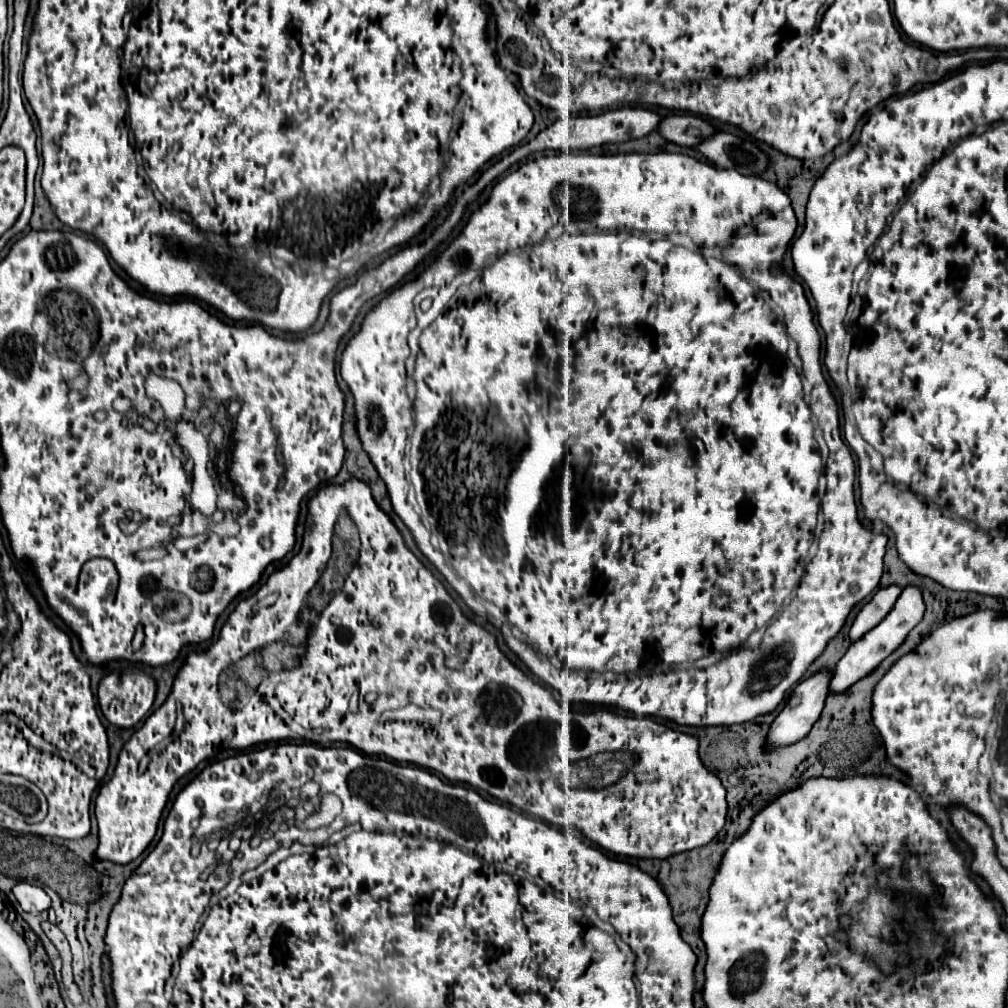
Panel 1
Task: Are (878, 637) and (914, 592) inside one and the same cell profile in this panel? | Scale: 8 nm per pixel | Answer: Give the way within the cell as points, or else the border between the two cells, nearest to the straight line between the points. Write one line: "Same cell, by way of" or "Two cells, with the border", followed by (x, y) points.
Same cell, by way of (900, 615)

